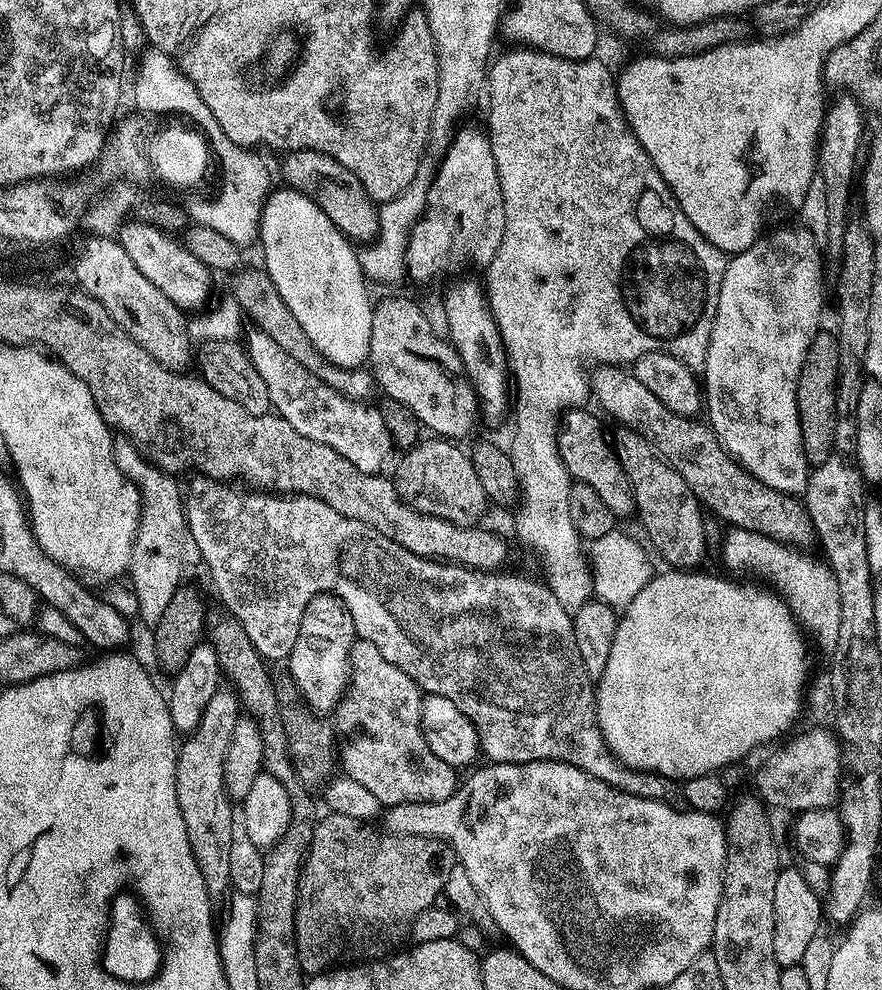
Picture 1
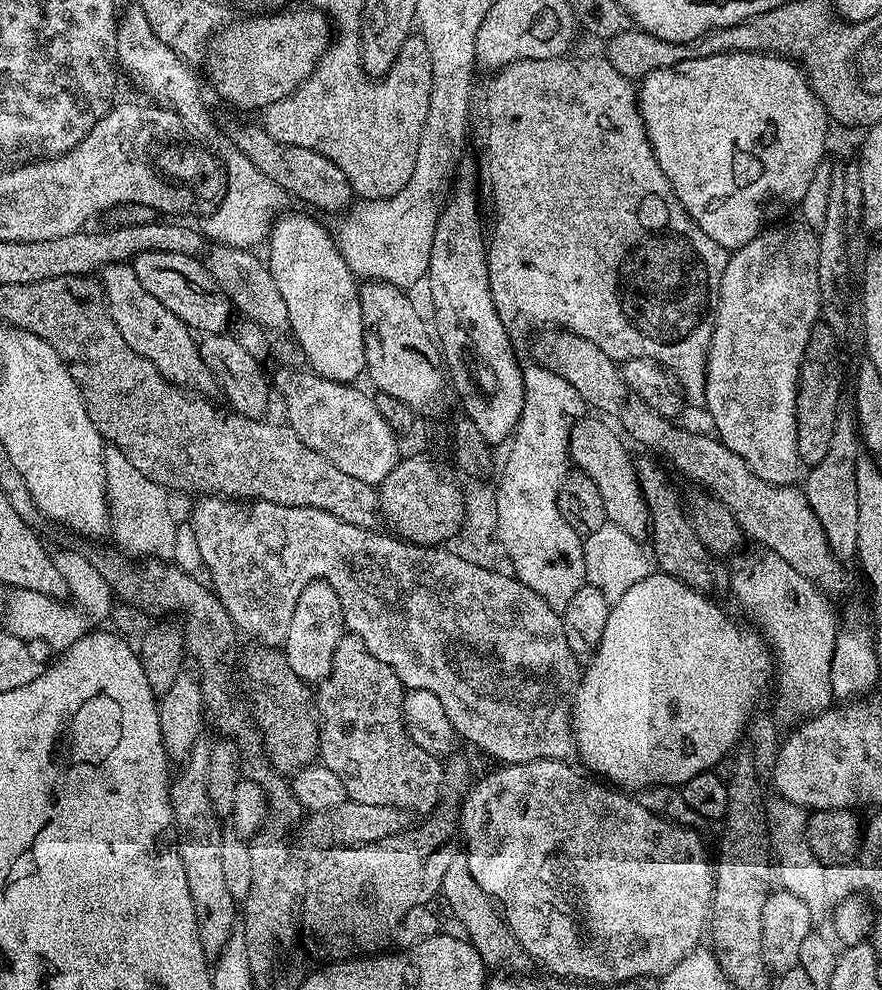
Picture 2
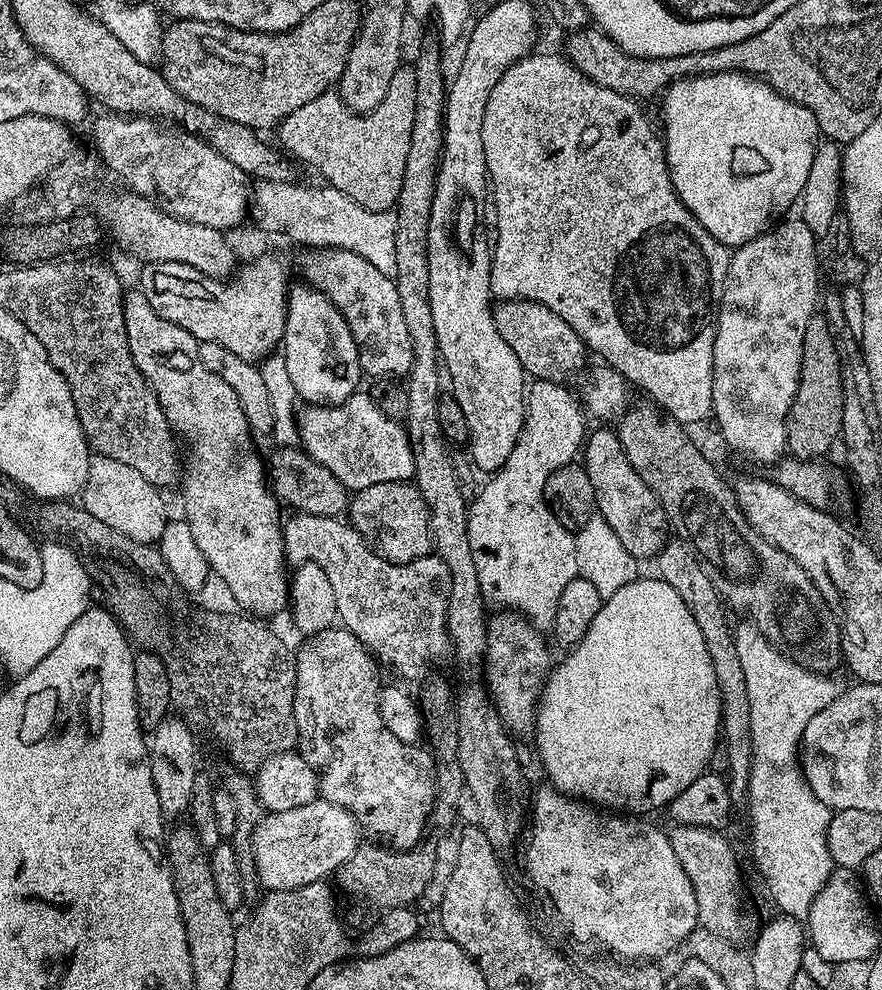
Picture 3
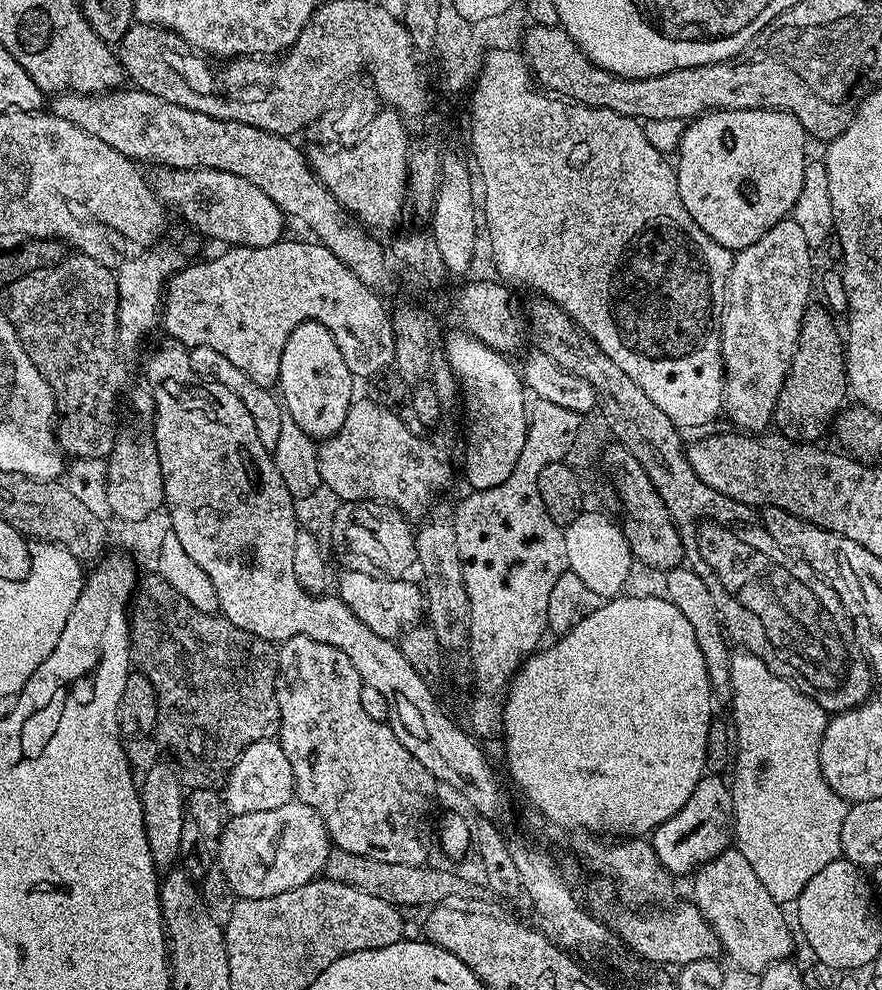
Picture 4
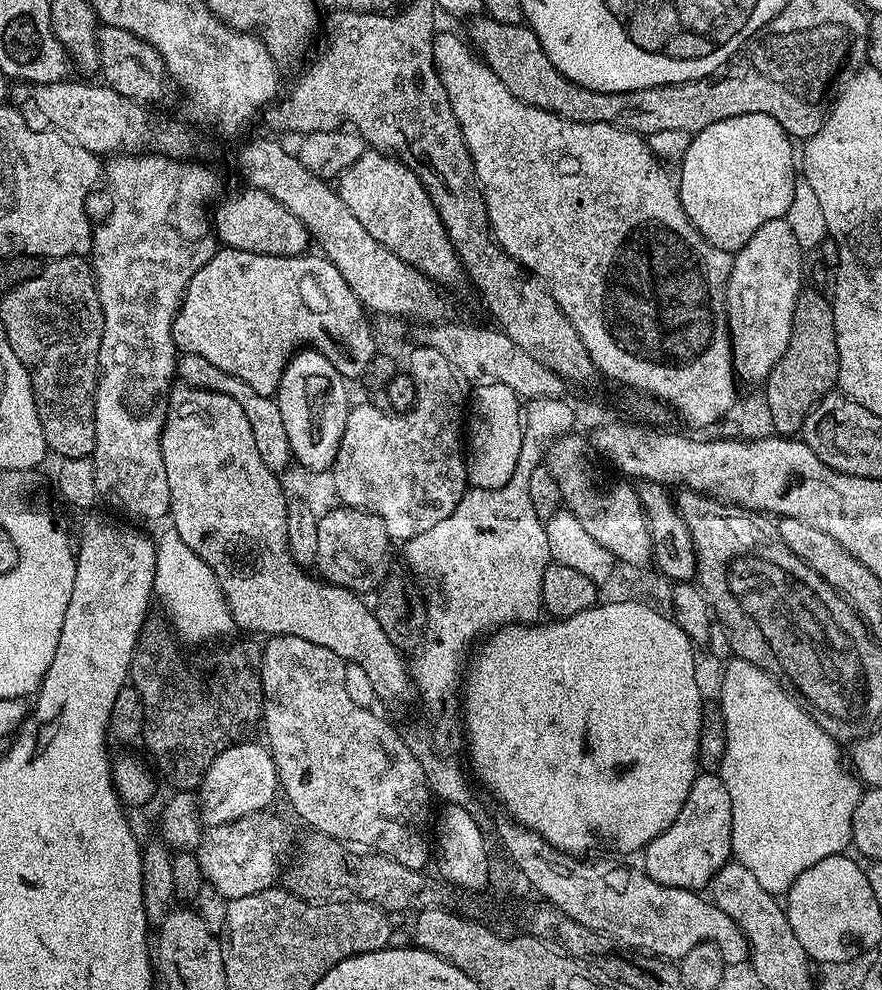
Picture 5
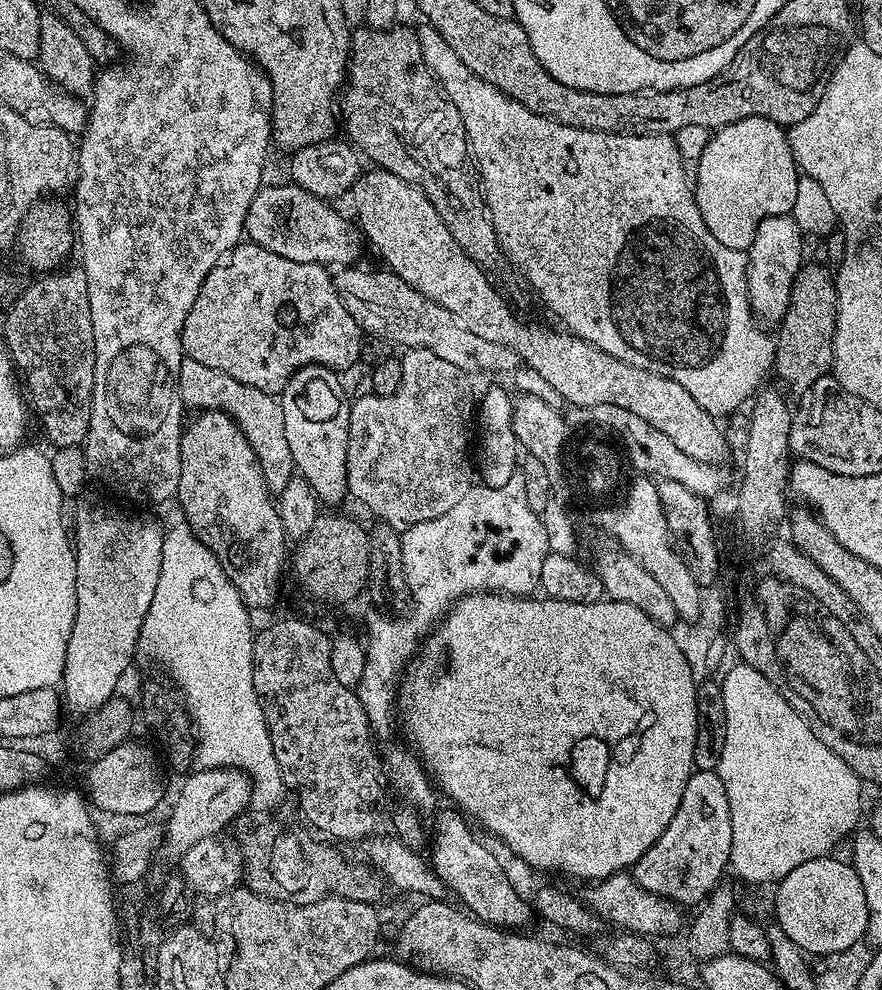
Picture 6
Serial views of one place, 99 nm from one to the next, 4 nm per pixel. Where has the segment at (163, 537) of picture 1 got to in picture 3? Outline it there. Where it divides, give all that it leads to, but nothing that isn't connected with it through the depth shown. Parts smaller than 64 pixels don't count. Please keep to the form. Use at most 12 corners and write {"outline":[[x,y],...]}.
{"outline":[[118,458],[89,459],[82,506],[136,543],[168,524],[161,489]]}

